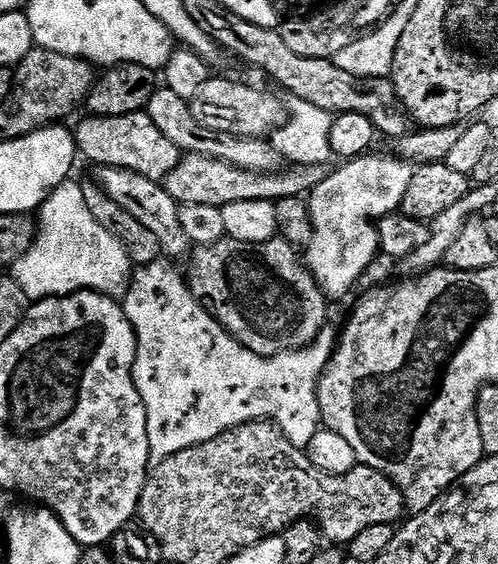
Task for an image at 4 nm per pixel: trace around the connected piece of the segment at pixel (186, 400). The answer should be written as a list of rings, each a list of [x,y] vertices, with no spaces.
[[[164,257],[155,259],[152,263],[137,266],[132,277],[132,283],[128,287],[128,291],[124,294],[122,300],[122,306],[126,317],[130,321],[132,328],[136,331],[136,360],[132,366],[132,376],[136,382],[138,393],[146,405],[146,429],[150,437],[149,464],[151,464],[152,467],[157,467],[158,465],[162,465],[162,461],[174,457],[174,453],[182,453],[182,449],[190,449],[194,445],[202,445],[206,441],[218,437],[224,431],[234,429],[243,423],[254,423],[257,421],[271,421],[275,423],[277,427],[282,429],[282,433],[295,447],[306,449],[310,445],[310,440],[314,438],[314,433],[318,433],[322,430],[320,402],[318,401],[318,393],[316,391],[320,388],[320,376],[323,375],[324,368],[332,361],[332,353],[335,351],[338,342],[337,328],[332,328],[332,325],[324,326],[318,333],[316,340],[313,341],[309,347],[299,347],[296,351],[283,351],[277,355],[259,355],[241,345],[241,343],[192,296],[192,292],[188,289],[185,276],[181,274],[181,272],[179,275],[171,266],[175,267]]]

